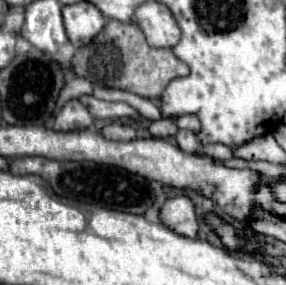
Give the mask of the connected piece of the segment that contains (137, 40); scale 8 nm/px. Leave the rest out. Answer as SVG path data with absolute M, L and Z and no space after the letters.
M109 20L103 32L91 44L75 52L71 68L77 76L87 78L93 84L129 90L143 98L159 98L171 80L189 74L187 64L183 64L173 50L151 48L137 24L123 24L115 20Z

